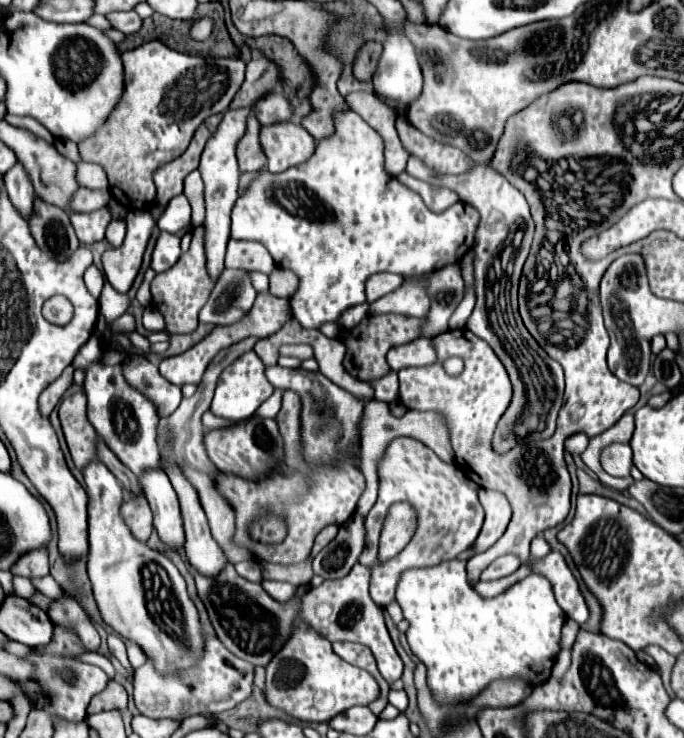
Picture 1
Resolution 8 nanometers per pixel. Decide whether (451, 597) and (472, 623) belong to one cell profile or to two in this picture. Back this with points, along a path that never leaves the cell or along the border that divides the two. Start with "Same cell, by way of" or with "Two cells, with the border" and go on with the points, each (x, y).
Same cell, by way of (458, 613)

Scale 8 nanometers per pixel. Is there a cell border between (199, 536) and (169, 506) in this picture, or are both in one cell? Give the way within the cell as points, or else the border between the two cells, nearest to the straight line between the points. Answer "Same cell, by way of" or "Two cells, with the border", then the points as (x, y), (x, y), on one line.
Two cells, with the border (166, 472), (177, 493), (184, 520), (186, 540), (183, 551)

